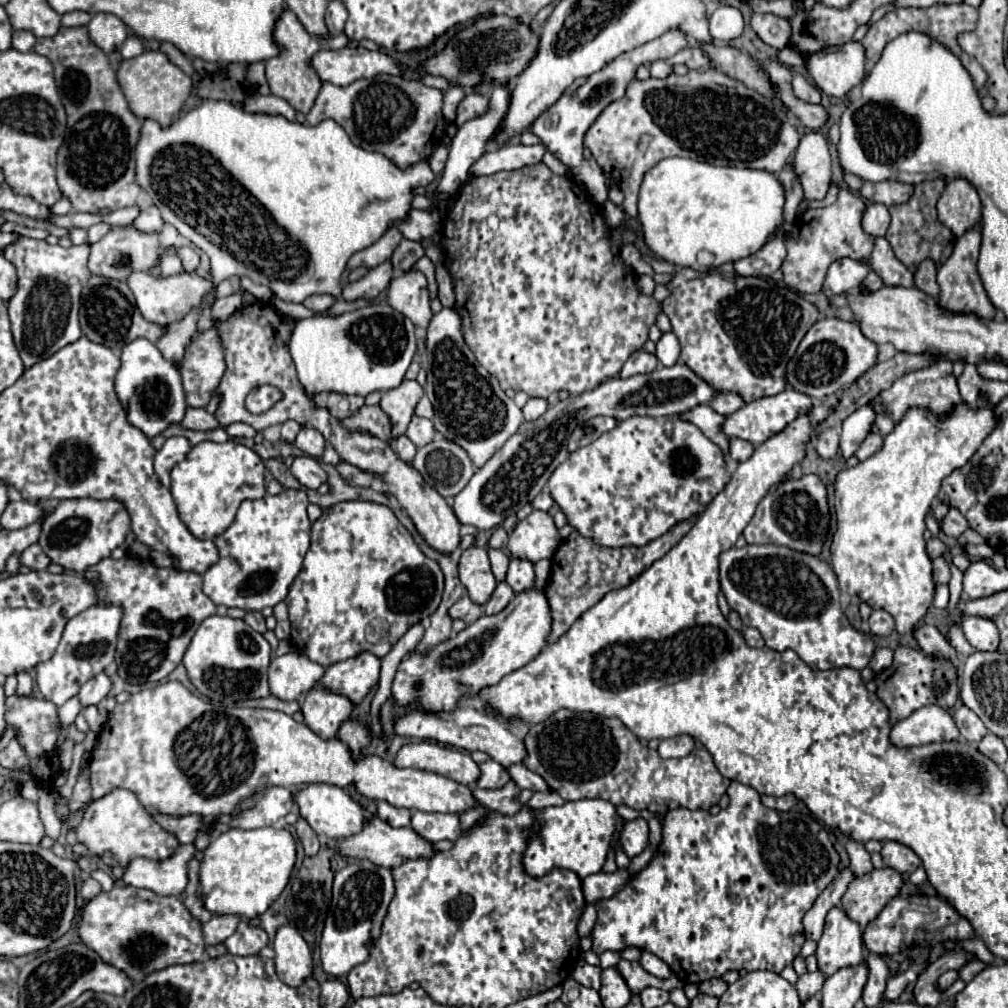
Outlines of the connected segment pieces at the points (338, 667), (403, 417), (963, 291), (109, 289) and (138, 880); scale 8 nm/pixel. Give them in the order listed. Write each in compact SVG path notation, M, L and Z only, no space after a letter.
M361 653L353 659L345 659L341 663L333 663L325 669L321 677L321 687L331 693L347 695L353 705L359 705L365 695L377 685L379 681L381 659L373 653Z
M403 381L399 387L389 389L381 397L381 409L389 415L393 423L393 437L399 437L407 431L407 425L413 417L413 411L423 397L423 387L417 381Z
M971 229L965 235L961 235L953 247L953 255L939 267L937 271L937 283L939 283L939 307L951 313L971 313L981 319L993 319L995 307L991 305L983 283L977 273L977 255L979 255L979 231Z
M93 275L87 281L87 285L83 287L79 321L81 321L83 335L87 339L109 347L117 355L121 353L123 345L127 345L129 341L139 339L139 337L145 337L149 341L157 341L165 331L163 327L157 327L155 323L149 323L141 317L141 313L137 311L133 293L129 291L125 281L113 281L113 279L105 279L105 277L99 277L99 275Z
M194 844L179 845L165 860L133 859L125 869L123 881L133 887L155 891L157 895L181 895L188 884L187 864L196 851Z

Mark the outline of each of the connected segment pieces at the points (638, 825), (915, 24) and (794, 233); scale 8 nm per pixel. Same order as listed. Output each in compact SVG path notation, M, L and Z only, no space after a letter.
M633 819L627 821L623 833L621 833L621 843L623 843L623 851L627 853L627 857L635 857L639 855L649 841L649 825L645 819Z
M959 3L959 5L933 5L929 9L903 9L903 7L897 7L895 11L887 13L883 19L879 19L877 23L873 23L869 27L869 31L863 39L863 47L867 51L869 65L873 65L881 57L881 51L885 49L885 45L889 41L893 41L897 35L901 35L905 31L925 31L925 35L933 35L933 39L937 39L943 47L949 47L949 51L953 51L961 59L963 67L969 71L969 75L973 79L973 85L977 89L983 89L985 83L987 83L987 73L983 71L983 67L973 57L969 57L957 45L957 35L965 33L965 31L973 31L975 23L977 23L977 9L971 7L971 5L965 5L965 3Z
M845 187L839 189L837 201L833 205L821 207L821 209L807 209L799 213L789 237L785 239L787 257L781 265L781 271L785 275L783 281L799 293L819 293L823 287L827 269L833 261L851 257L851 259L869 263L875 237L863 231L861 227L863 213L865 213L865 201Z

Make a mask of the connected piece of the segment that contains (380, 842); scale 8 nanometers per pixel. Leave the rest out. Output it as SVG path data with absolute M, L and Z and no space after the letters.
M371 817L365 821L365 827L361 833L349 837L349 839L341 839L335 849L341 855L349 855L349 857L359 857L359 859L369 859L381 867L399 867L401 863L409 861L409 859L427 859L435 853L433 845L427 839L421 839L421 835L417 835L411 827L389 827L389 823L381 821L379 817Z

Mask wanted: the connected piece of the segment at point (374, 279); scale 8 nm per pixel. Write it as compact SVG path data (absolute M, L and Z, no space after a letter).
M383 261L381 265L369 269L369 273L363 279L359 279L355 283L349 283L343 289L343 299L345 301L355 301L359 297L363 297L363 299L377 297L379 293L383 293L387 289L393 275L395 275L395 269L393 269L391 261Z

